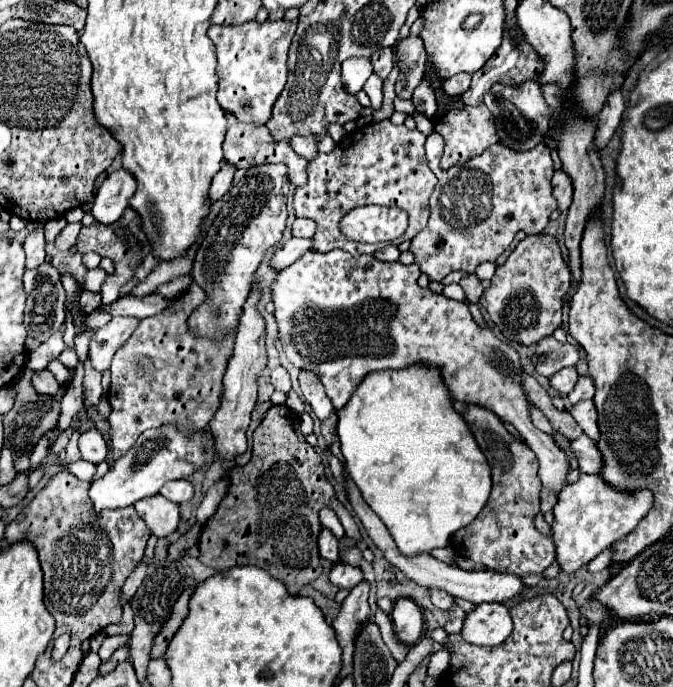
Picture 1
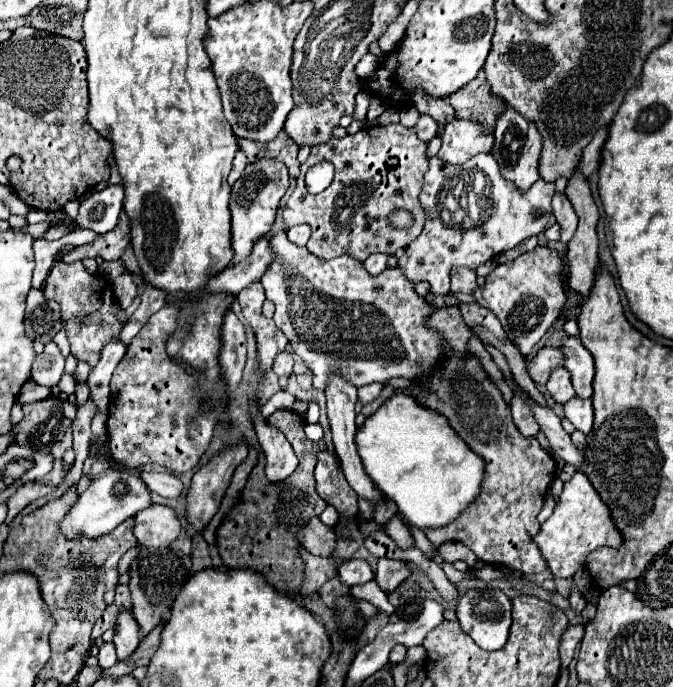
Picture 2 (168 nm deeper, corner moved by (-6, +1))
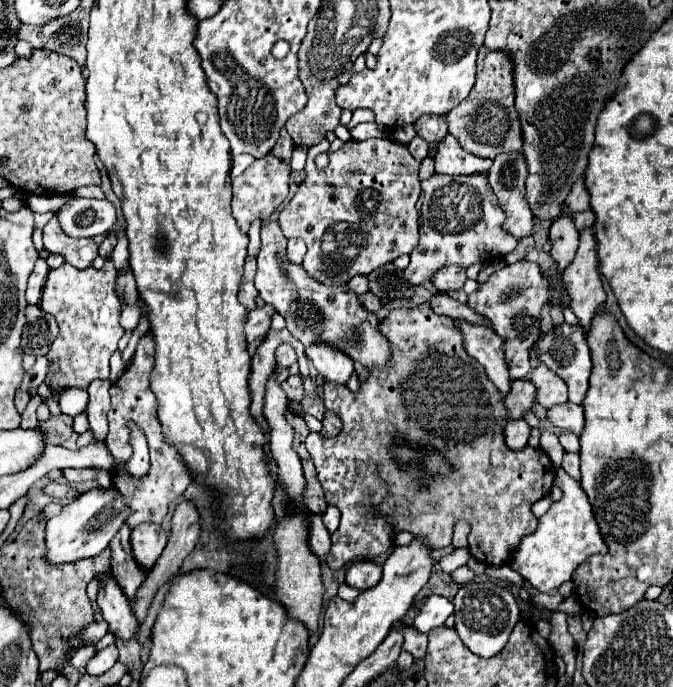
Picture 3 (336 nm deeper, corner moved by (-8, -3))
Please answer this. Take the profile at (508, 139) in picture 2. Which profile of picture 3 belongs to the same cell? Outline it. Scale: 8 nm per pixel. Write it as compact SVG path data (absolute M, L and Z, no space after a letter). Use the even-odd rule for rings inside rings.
M522 154L498 156L488 170L488 182L498 198L498 204L506 212L502 228L514 238L532 234L532 212L524 200L526 174L526 160Z

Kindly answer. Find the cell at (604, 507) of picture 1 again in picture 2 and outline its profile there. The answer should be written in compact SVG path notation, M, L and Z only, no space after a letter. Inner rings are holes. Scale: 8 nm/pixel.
M576 472L574 478L564 484L564 490L558 498L552 516L542 524L536 536L536 544L540 546L540 552L546 558L548 568L552 570L554 576L562 576L562 578L574 576L574 572L584 566L586 556L596 548L600 546L618 548L622 546L622 542L624 536L616 528L610 508L600 500L598 492L594 490L592 482L584 472Z

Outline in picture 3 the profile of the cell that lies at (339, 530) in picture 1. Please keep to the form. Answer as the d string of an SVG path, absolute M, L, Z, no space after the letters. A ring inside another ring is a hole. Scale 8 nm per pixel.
M328 506L328 510L322 514L322 522L328 528L328 532L336 532L340 524L340 510L334 506Z

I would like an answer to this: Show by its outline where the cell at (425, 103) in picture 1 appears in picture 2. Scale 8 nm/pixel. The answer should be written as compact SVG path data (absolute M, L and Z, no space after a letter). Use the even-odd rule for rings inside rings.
M422 114L420 120L418 120L418 124L416 124L416 130L418 130L418 138L420 140L428 140L430 142L432 136L436 134L436 130L438 130L438 124L436 124L436 120L432 116Z

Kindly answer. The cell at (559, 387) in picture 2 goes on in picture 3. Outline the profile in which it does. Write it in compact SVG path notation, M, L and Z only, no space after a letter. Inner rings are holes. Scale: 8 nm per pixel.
M540 364L532 376L532 384L536 386L536 402L544 408L552 408L568 400L568 388L564 380L560 380L546 364Z

